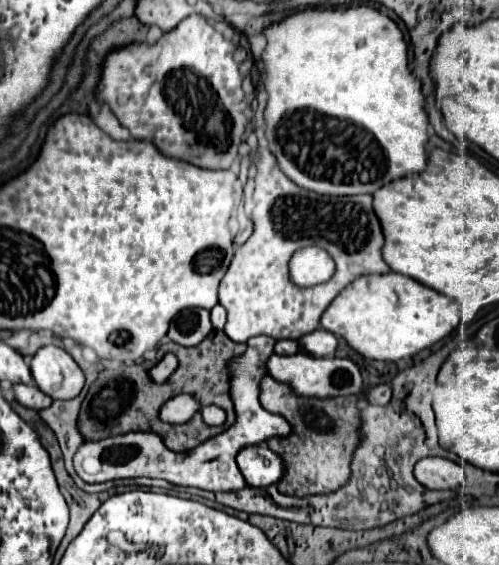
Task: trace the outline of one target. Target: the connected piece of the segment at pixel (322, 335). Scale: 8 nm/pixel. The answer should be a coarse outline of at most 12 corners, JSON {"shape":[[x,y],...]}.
{"shape":[[325,329],[299,339],[305,353],[329,357],[337,349],[337,337]]}

